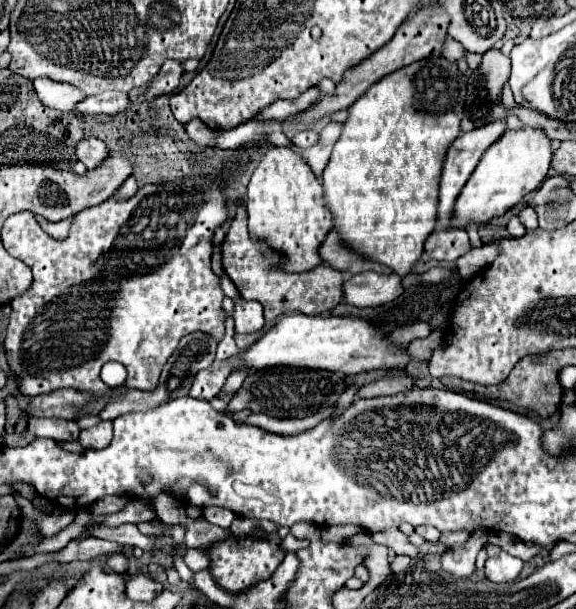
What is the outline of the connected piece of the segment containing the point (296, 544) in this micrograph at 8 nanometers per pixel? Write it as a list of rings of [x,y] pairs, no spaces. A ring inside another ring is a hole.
[[[287,536],[287,538],[283,538],[281,540],[281,550],[283,552],[297,552],[297,550],[301,550],[301,548],[305,548],[305,546],[309,546],[309,540],[299,540],[299,538],[295,538],[295,536]]]

